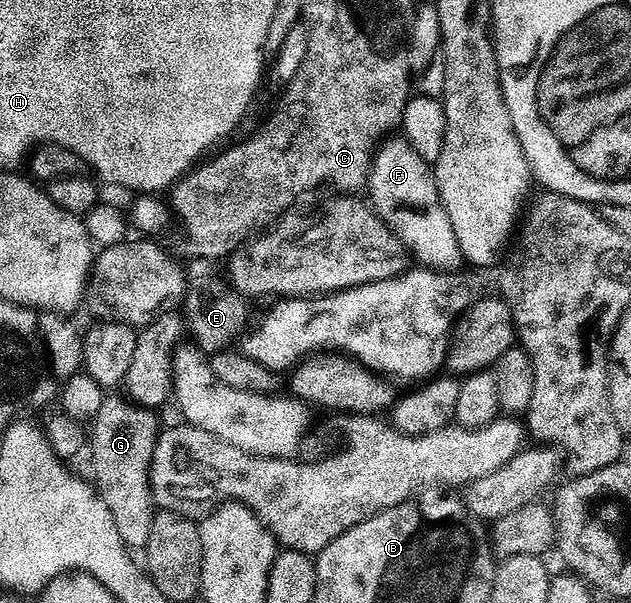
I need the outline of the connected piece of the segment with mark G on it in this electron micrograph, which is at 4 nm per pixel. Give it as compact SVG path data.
M113 394L103 402L103 410L91 424L92 483L119 530L119 538L130 550L148 549L155 527L150 472L159 431L157 432L157 420L153 416L156 415L138 410L128 399L120 400L117 394Z

